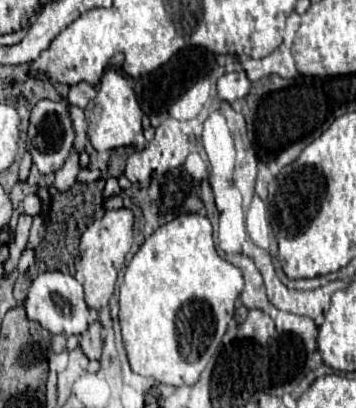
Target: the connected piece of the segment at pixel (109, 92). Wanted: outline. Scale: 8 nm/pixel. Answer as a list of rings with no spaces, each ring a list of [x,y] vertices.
[[[110,68],[102,76],[98,92],[88,102],[84,112],[86,112],[86,120],[88,120],[88,138],[98,152],[120,148],[120,146],[130,146],[130,144],[134,144],[136,136],[141,134],[143,130],[144,112],[138,103],[134,90],[130,88],[126,78],[116,68]]]

